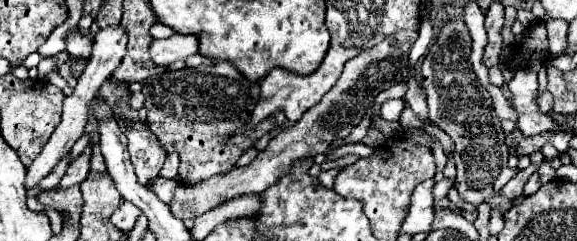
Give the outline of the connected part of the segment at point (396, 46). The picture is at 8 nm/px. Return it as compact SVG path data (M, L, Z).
M401 30L401 32L385 38L381 44L357 54L353 60L349 60L345 64L341 78L321 98L321 102L317 106L309 108L299 122L285 126L269 142L269 146L257 154L257 158L249 166L233 168L225 174L213 176L209 180L193 184L193 186L179 186L173 194L173 200L169 202L173 216L179 220L193 220L193 218L225 204L227 200L233 200L237 196L261 194L261 190L267 190L269 186L273 186L273 182L277 182L277 178L281 178L281 174L289 172L289 168L295 160L323 154L323 152L327 152L327 148L333 140L347 138L351 134L351 130L363 120L363 116L367 114L371 102L375 100L375 96L379 92L387 90L399 82L405 82L409 78L409 62L405 62L405 60L409 56L409 50L415 40L417 40L417 32Z

